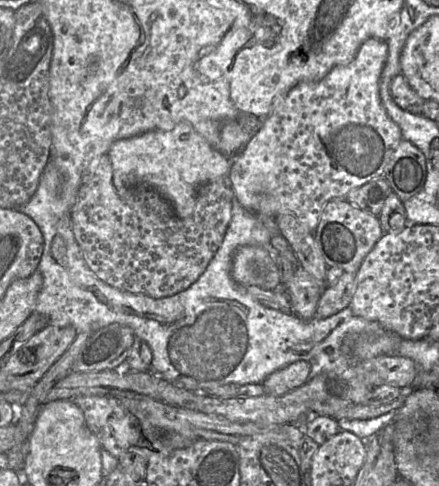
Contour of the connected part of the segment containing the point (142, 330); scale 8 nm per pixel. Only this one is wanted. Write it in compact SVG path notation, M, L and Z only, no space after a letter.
M49 160L49 162L47 163L47 165L45 166L42 172L38 188L36 192L34 193L34 195L31 197L31 199L27 203L16 208L16 210L22 212L23 214L26 214L36 223L44 239L43 253L42 253L41 260L37 268L43 276L43 285L37 298L35 312L45 316L48 319L49 325L54 325L54 326L59 326L59 327L72 326L73 328L75 328L75 330L78 333L82 333L82 332L94 333L113 323L125 325L132 328L134 331L135 337L138 337L146 341L148 345L150 346L153 353L152 368L154 369L154 371L158 373L161 378L168 381L169 383L172 383L172 382L181 383L187 387L188 391L215 388L215 387L223 386L226 384L261 383L271 373L279 369L282 369L297 361L305 361L310 364L310 373L308 375L308 380L311 380L318 374L326 373L326 372L342 372L348 367L350 367L351 365L355 364L351 356L348 353L344 353L342 351L342 345L346 336L351 335L351 334L369 335L369 336L379 336L379 335L387 334L387 331L378 322L368 321L364 318L356 316L349 306L328 318L320 319L320 318L314 317L311 320L303 320L295 314L292 314L289 312L282 312L276 309L265 307L260 302L258 302L250 293L248 293L242 286L236 283L231 276L233 257L234 257L235 252L240 247L252 245L252 246L263 247L269 253L272 254L273 252L275 252L275 249L271 247L270 240L274 235L280 235L277 225L271 218L259 217L259 215L244 209L238 203L236 198L235 198L235 204L232 211L231 221L230 221L230 224L228 226L228 229L226 231L226 234L224 236L221 246L219 247L218 251L214 255L213 259L210 261L206 270L197 279L197 281L195 281L186 290L181 291L173 296L169 296L165 298L152 298L149 296L145 296L141 294L133 294L133 293L125 292L117 288L114 288L108 285L107 283L105 283L104 281L100 280L96 276L96 274L88 267L83 257L82 251L75 240L75 237L72 231L69 213L64 214L63 216L57 216L54 213L55 203L59 199L60 183L61 183L61 174L57 166Z

